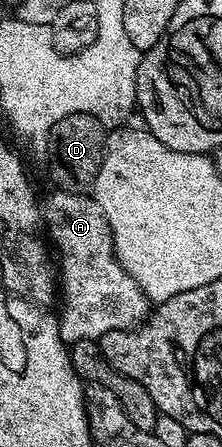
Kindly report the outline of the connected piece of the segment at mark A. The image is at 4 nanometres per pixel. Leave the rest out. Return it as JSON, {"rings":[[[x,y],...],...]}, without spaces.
{"rings":[[[53,191],[53,194],[49,197],[49,202],[46,203],[46,205],[43,205],[43,225],[44,228],[49,228],[49,237],[48,240],[51,242],[53,240],[53,245],[55,248],[57,248],[57,253],[59,256],[61,256],[61,273],[59,269],[59,293],[61,296],[61,293],[63,296],[65,296],[65,306],[62,307],[62,309],[59,309],[59,324],[61,326],[61,340],[66,343],[72,343],[74,341],[78,341],[79,339],[100,339],[103,335],[107,335],[111,331],[115,331],[116,329],[132,329],[138,325],[141,324],[142,321],[145,320],[147,314],[150,312],[151,309],[151,302],[148,297],[145,296],[145,292],[142,291],[141,288],[137,286],[135,283],[135,279],[131,279],[131,275],[127,272],[125,268],[122,267],[121,261],[119,258],[117,258],[117,253],[113,250],[113,236],[111,235],[111,227],[107,223],[107,219],[103,215],[103,211],[100,209],[100,207],[97,205],[96,201],[93,200],[92,196],[89,195],[82,195],[79,193],[66,193],[64,191]]]}

